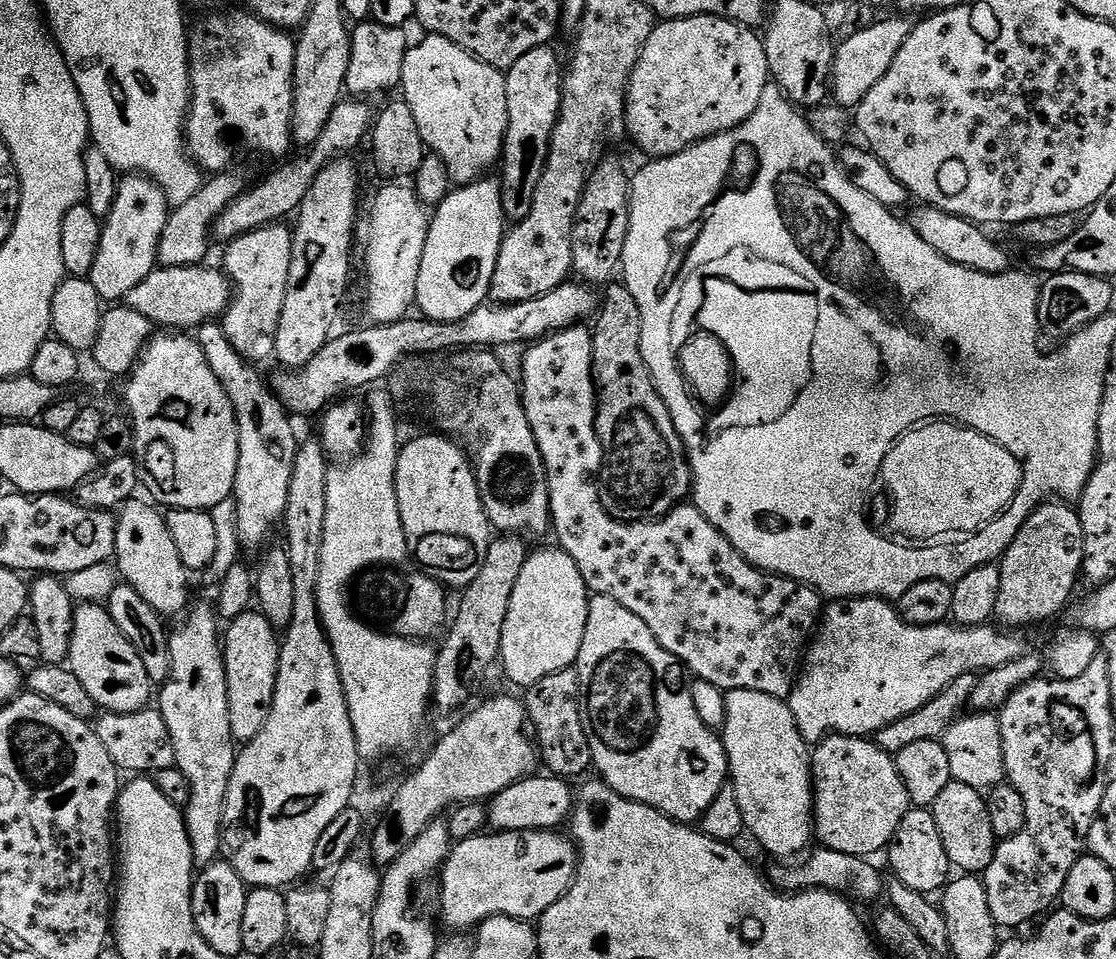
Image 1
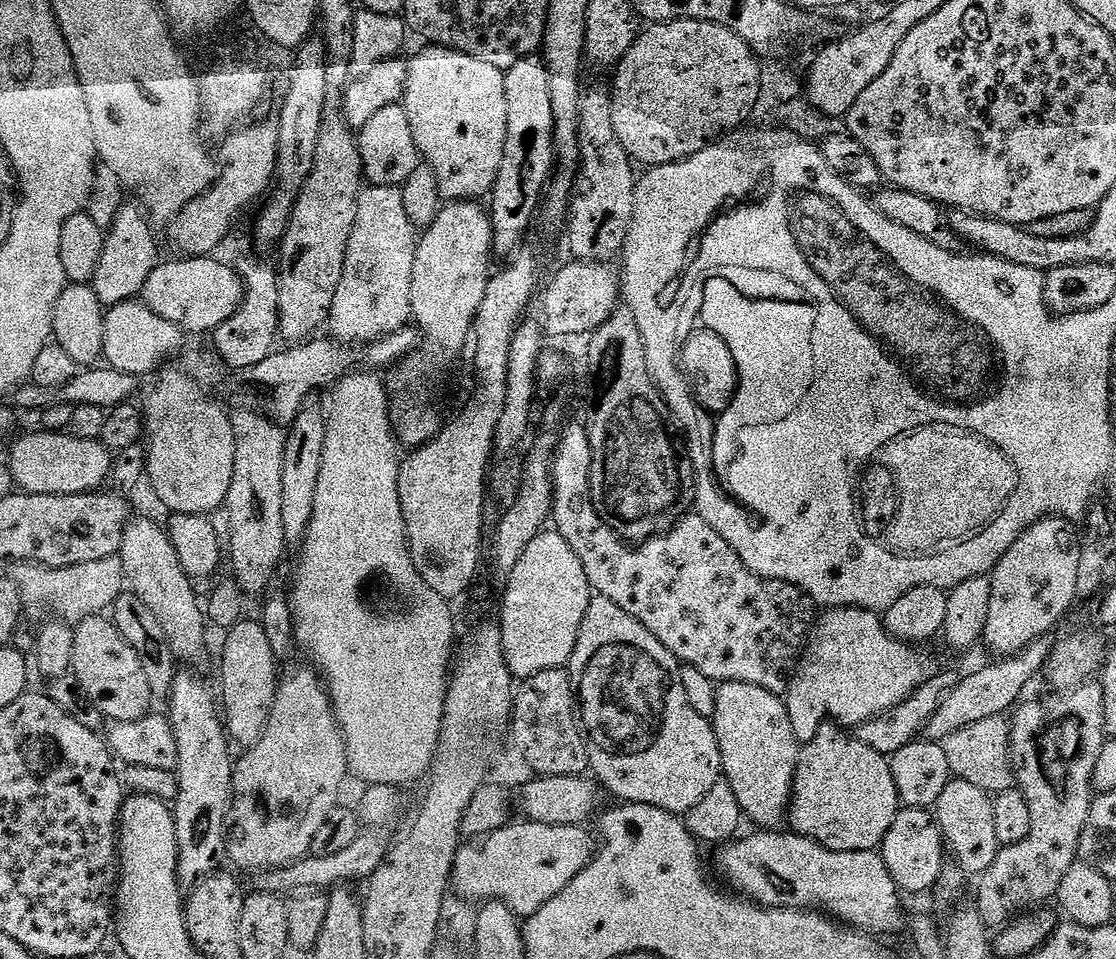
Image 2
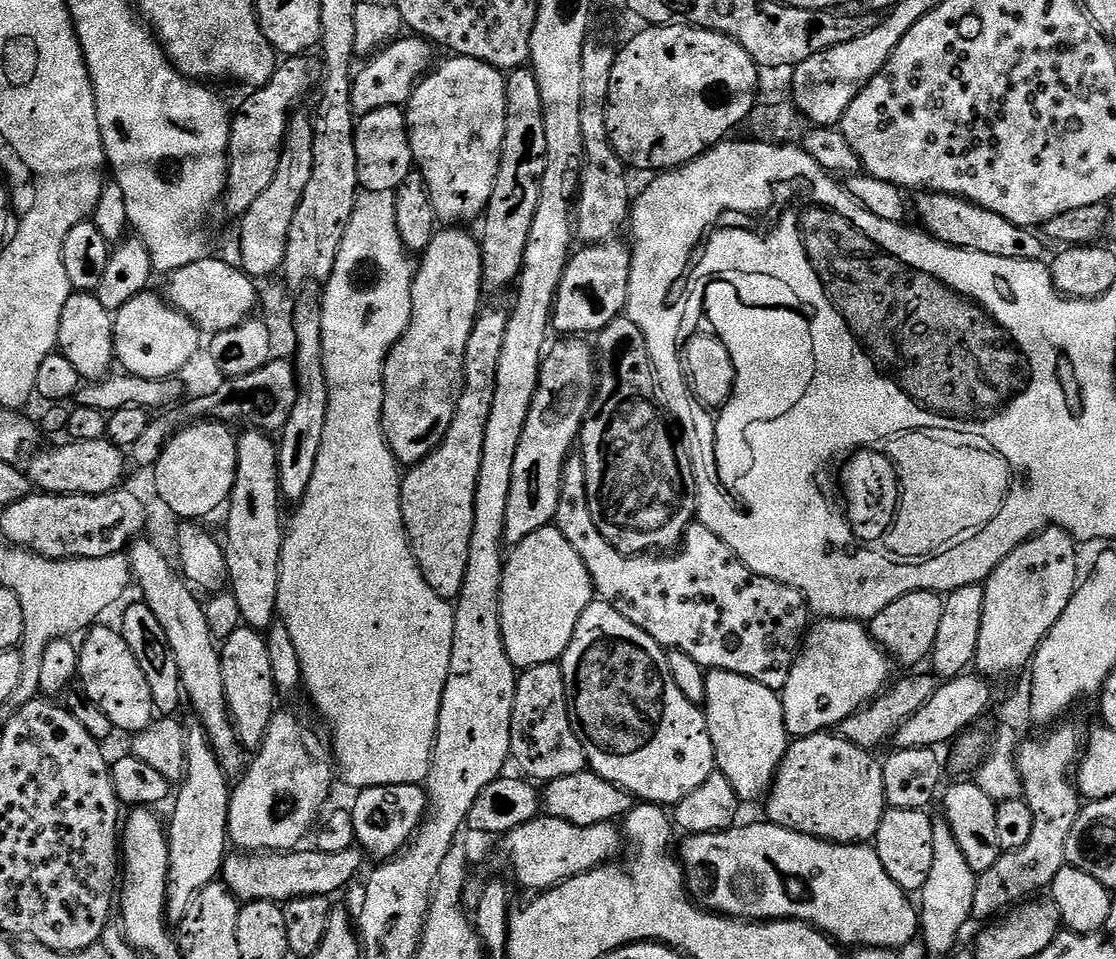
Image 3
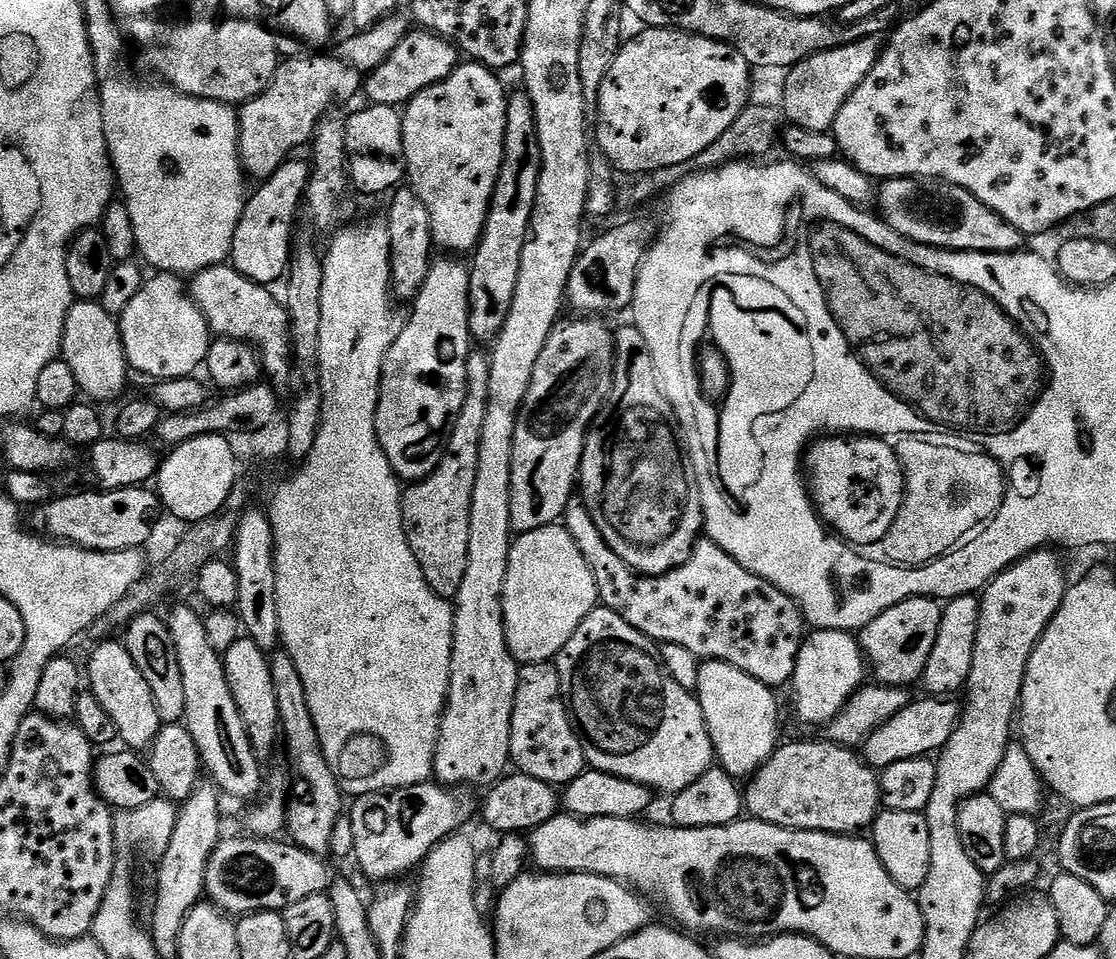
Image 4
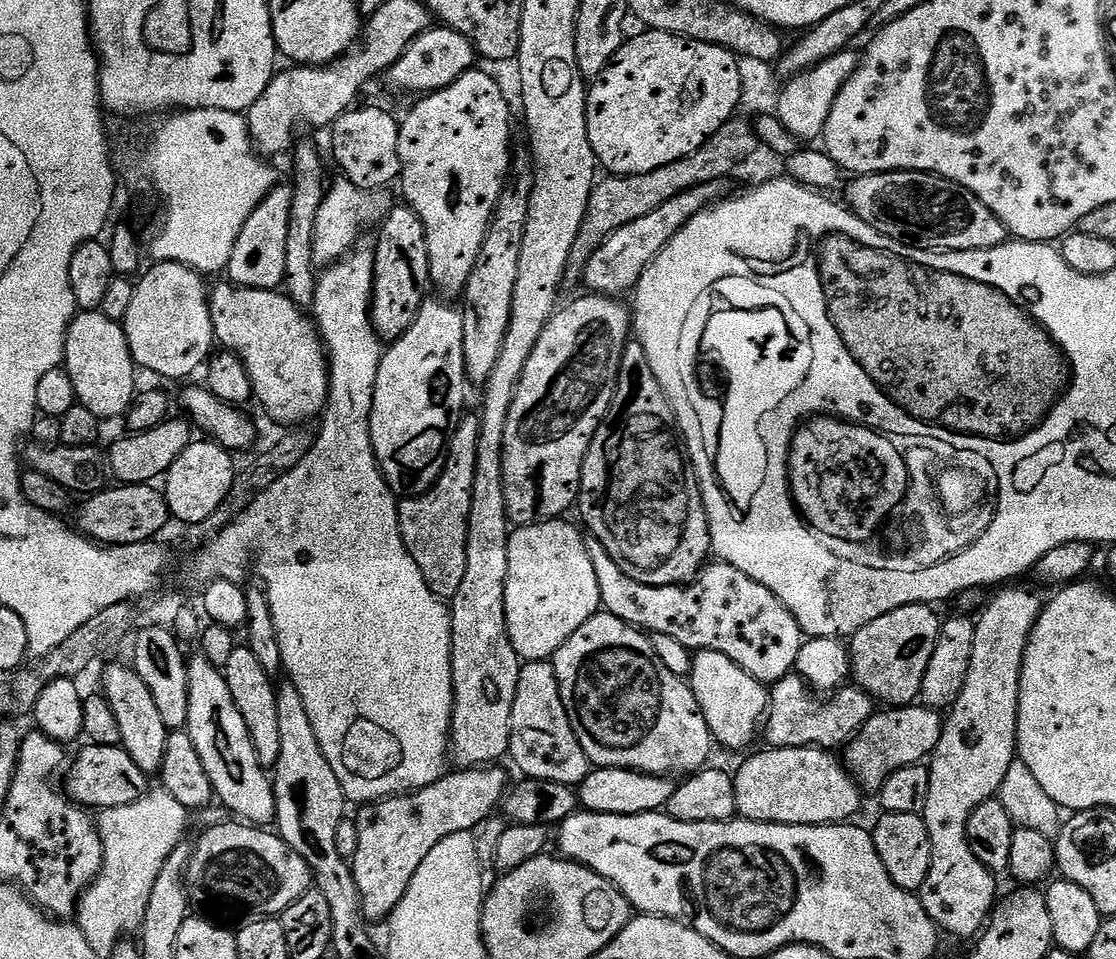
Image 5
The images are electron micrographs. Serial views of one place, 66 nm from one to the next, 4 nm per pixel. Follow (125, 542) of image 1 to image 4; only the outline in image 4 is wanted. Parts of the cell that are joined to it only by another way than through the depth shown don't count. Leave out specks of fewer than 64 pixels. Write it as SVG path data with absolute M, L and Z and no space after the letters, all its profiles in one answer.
M176 608L166 616L166 623L178 654L178 667L182 669L182 690L186 690L183 723L188 725L198 746L201 765L207 775L208 772L212 775L211 783L225 797L233 796L236 800L259 797L262 764L250 746L242 714L238 714L238 706L234 706L234 694L230 694L230 682L226 682L221 653L216 652L214 646L210 646L210 638L206 638L204 616L192 608Z

